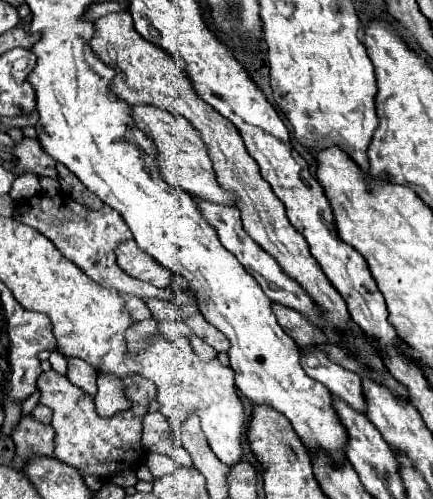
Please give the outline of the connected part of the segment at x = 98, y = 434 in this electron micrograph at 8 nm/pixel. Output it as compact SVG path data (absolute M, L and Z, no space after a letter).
M53 369L39 375L37 379L37 389L41 393L39 403L47 405L53 411L51 427L55 429L57 439L55 451L61 463L75 467L77 471L81 471L81 475L95 475L101 479L111 479L121 469L135 467L139 463L139 453L141 453L141 465L145 463L147 455L141 449L141 429L143 429L141 419L147 413L147 403L153 401L157 387L153 387L153 383L141 379L139 375L133 375L133 379L123 379L123 385L125 395L133 403L133 407L109 419L103 419L95 413L93 399L79 387L69 383L67 377L61 377Z

